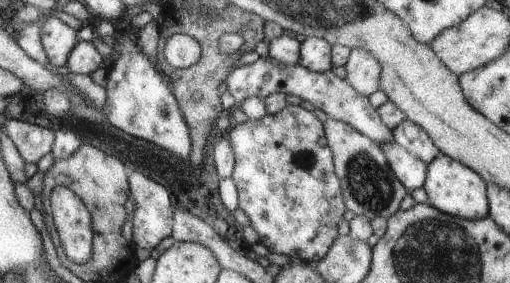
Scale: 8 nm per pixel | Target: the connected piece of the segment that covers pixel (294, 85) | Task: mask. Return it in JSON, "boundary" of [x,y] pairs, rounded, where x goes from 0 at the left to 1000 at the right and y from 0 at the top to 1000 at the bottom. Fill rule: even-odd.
{"boundary":[[[531,198],[510,201],[494,226],[465,240],[443,272],[447,325],[465,364],[475,364],[494,336],[520,350],[531,332],[582,336],[592,357],[606,357],[618,382],[635,392],[643,413],[657,417],[718,477],[735,505],[769,498],[769,463],[751,435],[739,385],[733,385],[724,346],[706,339],[678,279],[669,279],[651,244],[633,258],[606,251],[590,226],[559,230]]]}

